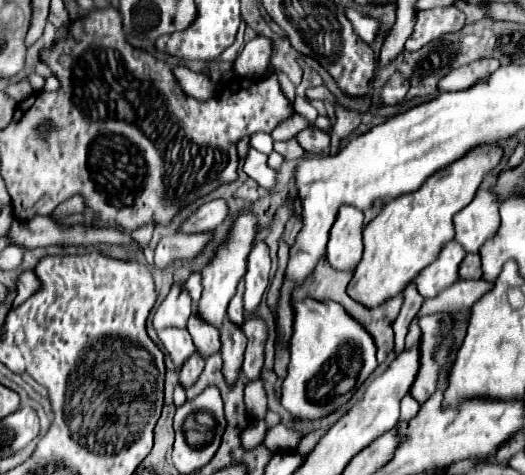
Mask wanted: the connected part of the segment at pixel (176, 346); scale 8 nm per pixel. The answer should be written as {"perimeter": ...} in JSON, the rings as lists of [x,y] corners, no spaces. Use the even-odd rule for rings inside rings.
{"perimeter":[[[165,328],[159,332],[159,340],[167,348],[167,352],[177,368],[195,352],[191,334],[185,328]]]}

